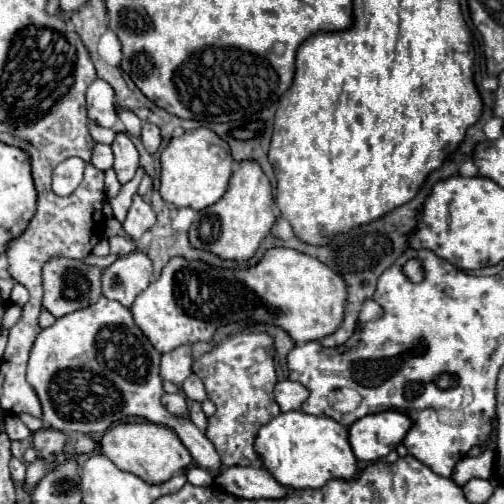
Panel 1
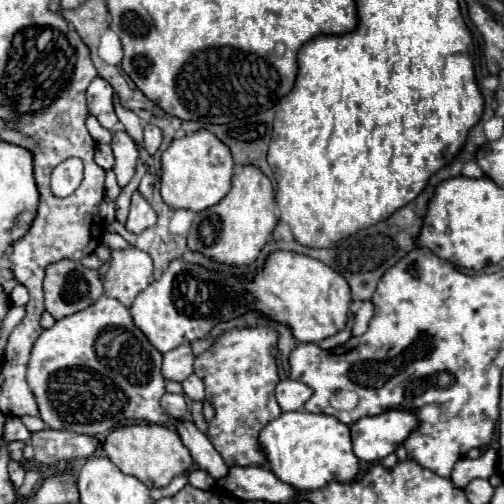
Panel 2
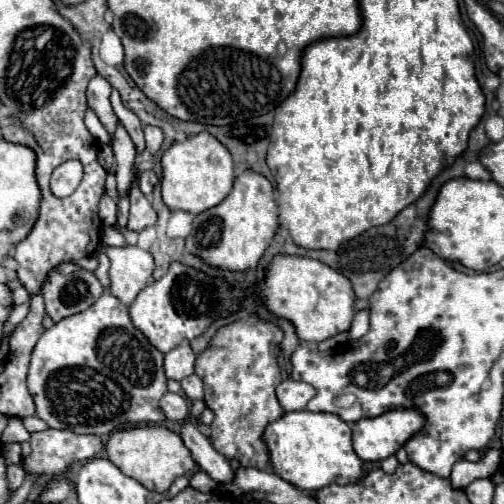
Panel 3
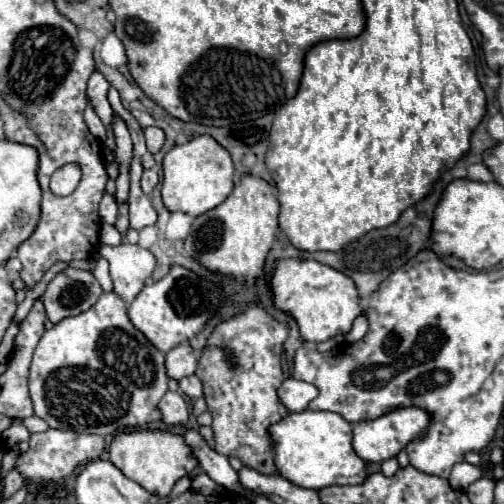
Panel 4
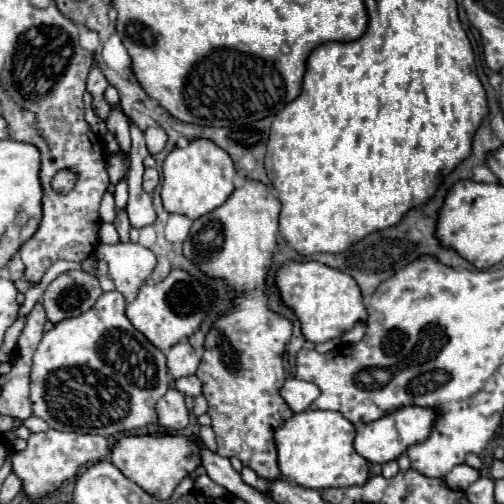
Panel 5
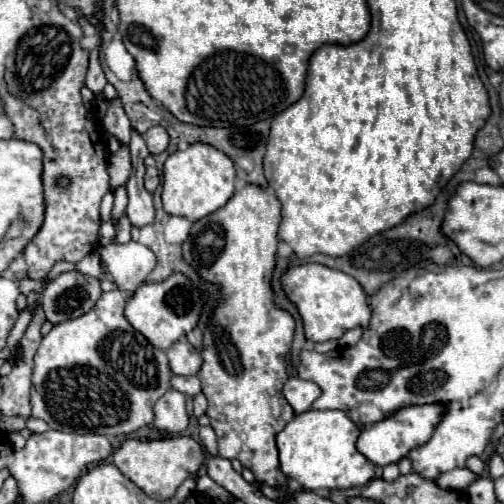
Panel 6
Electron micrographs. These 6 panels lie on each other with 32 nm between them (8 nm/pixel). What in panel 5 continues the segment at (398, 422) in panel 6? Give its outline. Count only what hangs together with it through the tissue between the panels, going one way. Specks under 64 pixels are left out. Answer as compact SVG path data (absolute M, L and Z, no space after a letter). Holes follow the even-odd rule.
M406 406L406 408L398 408L396 412L370 422L370 424L356 424L356 440L354 440L354 448L360 456L364 456L368 462L372 464L386 464L390 460L396 460L400 454L404 454L412 444L424 442L430 432L432 426L436 422L438 412L434 408L424 408L424 406Z

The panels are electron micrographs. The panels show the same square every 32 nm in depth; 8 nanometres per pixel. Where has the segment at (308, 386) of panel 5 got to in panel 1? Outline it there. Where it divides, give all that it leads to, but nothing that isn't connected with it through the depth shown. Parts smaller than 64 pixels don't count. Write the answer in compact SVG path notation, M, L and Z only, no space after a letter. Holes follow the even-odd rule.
M282 380L274 388L274 396L276 396L276 402L278 402L280 410L290 412L290 410L300 410L302 408L304 400L308 398L308 390L300 382Z

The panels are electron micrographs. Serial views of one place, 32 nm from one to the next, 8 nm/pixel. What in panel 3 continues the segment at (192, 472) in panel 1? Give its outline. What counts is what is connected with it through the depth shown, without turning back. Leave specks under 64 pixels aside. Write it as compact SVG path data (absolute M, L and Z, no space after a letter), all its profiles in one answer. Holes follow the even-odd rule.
M202 470L194 472L190 476L190 486L196 488L196 490L200 490L200 492L214 492L218 488L218 484L206 472L202 472Z

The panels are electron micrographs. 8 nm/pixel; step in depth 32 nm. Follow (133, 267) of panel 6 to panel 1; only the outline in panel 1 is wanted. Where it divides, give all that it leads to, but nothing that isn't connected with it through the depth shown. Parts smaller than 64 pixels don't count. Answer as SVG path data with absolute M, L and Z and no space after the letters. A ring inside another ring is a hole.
M144 252L118 256L102 274L102 292L130 308L134 298L150 284L152 262Z

